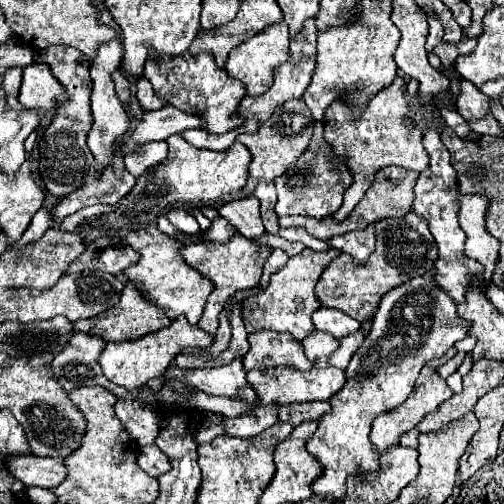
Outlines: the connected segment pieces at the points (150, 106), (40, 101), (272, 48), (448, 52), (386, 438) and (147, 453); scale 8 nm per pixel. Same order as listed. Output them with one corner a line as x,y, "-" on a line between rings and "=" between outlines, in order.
140,76
136,80
136,98
144,110
158,110
160,106
166,106
166,102
162,98
158,98
156,92
152,90
150,80
146,80
144,76
=
34,62
24,68
20,96
24,108
38,108
46,112
54,112
66,100
66,92
60,82
52,76
48,64
=
284,22
270,24
262,32
258,32
256,36
242,42
238,48
234,48
230,52
230,56
226,60
226,70
232,78
238,78
246,84
248,96
258,96
258,94
266,92
266,88
270,88
272,78
274,78
274,68
278,68
278,64
284,64
290,58
288,42
290,42
290,36
288,36
286,24
=
442,42
442,44
438,44
438,46
434,48
434,54
440,56
440,60
442,60
442,64
444,64
446,68
454,68
456,44
446,44
446,42
=
424,366
422,372
420,372
420,376
418,376
418,380
416,380
416,384
414,384
412,394
408,396
408,400
404,400
398,408
394,408
394,410
390,410
390,412
386,412
386,414
382,414
382,416
378,416
378,418
374,420
372,432
370,432
370,440
372,440
372,444
376,446
378,454
382,454
386,448
392,448
394,444
398,444
402,432
412,430
426,414
438,410
438,406
440,406
444,400
448,400
452,394
454,394
454,392
448,388
446,380
436,372
436,368
=
150,444
150,446
146,446
146,448
140,448
138,466
140,466
148,476
158,478
160,474
164,474
164,472
170,470
170,460
166,458
166,454
164,454
156,444

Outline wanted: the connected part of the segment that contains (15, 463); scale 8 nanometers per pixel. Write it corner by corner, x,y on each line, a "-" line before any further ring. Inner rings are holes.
34,454
10,458
8,468
10,468
10,474
14,478
18,478
22,484
26,484
26,488
30,488
30,486
56,488
68,476
62,460
40,458
40,456
34,456

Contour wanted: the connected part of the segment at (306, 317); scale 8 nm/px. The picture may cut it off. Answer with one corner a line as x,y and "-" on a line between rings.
304,248
298,256
288,258
286,266
270,276
270,284
266,290
244,300
244,308
242,308
244,320
252,322
252,330
264,330
264,328
258,328
258,320
262,322
262,318
264,318
264,322
276,322
276,326
278,326
276,330
280,330
280,332
288,330
296,340
302,342
314,330
314,324
310,318
312,312
320,308
320,302
314,294
314,286
322,274
322,270
340,254
342,252
338,252
338,250
314,252
310,248

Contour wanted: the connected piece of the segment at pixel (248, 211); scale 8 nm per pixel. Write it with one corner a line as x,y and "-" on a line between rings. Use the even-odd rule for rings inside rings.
256,196
232,200
218,208
218,214
226,218
244,238
258,238
264,234
264,224
260,220
260,202

